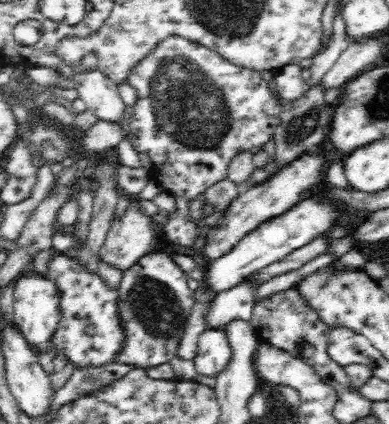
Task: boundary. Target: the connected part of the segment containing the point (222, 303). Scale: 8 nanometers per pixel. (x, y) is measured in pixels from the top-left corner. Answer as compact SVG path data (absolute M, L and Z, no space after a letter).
M241 282L231 289L216 293L206 313L208 327L224 328L233 320L245 320L252 327L253 295L257 288L249 282Z

